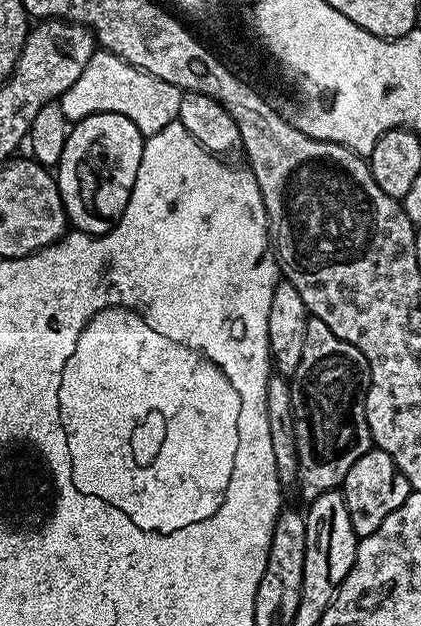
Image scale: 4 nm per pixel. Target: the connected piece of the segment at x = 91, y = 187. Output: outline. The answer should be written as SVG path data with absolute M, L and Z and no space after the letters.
M100 113L73 122L64 143L64 155L56 166L58 190L66 208L69 224L79 233L109 233L128 207L144 136L124 115Z

